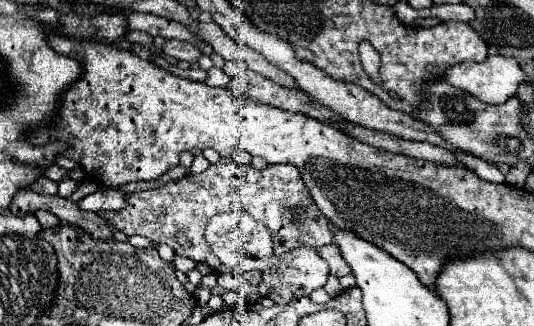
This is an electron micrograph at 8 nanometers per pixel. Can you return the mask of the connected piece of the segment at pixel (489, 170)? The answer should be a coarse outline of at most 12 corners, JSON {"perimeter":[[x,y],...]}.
{"perimeter":[[457,151],[455,157],[481,179],[505,181],[493,163],[471,153]]}

